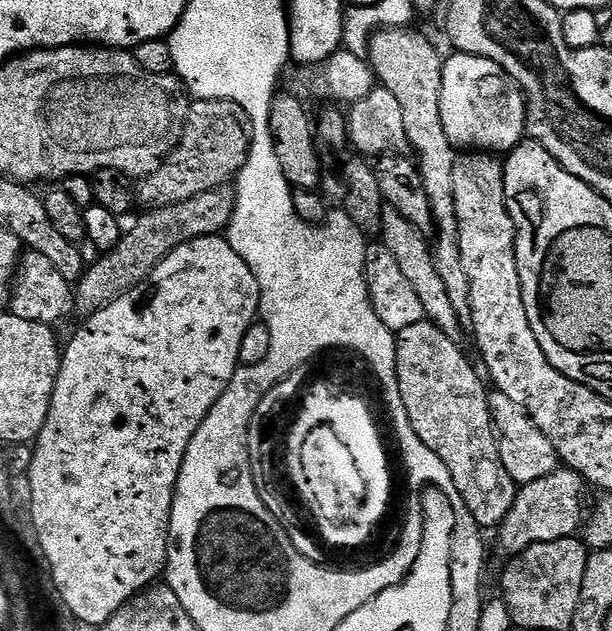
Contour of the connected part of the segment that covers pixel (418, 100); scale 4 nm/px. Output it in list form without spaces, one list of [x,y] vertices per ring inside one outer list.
[[[411,27],[379,30],[370,38],[369,60],[376,82],[389,90],[397,98],[397,103],[401,103],[407,144],[410,152],[415,152],[413,157],[432,207],[437,275],[445,283],[445,291],[449,291],[449,300],[453,302],[457,315],[460,319],[467,319],[471,316],[469,275],[465,275],[465,263],[461,263],[457,207],[453,203],[453,167],[457,149],[449,143],[445,127],[441,127],[441,79],[445,57],[435,50],[434,43],[425,34],[414,33],[413,30]]]

